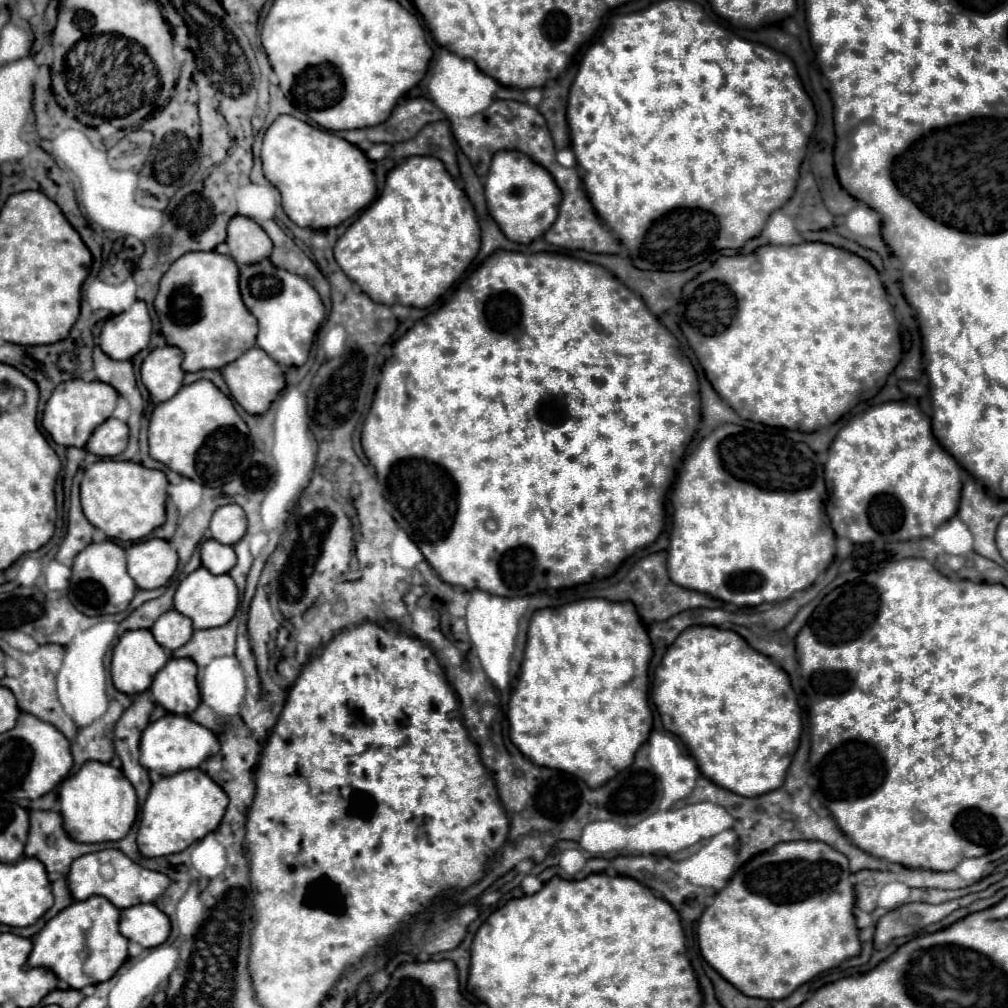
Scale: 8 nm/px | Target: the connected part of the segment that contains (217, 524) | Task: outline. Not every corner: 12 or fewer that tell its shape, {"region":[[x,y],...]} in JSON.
{"region":[[239,505],[213,513],[209,537],[235,545],[247,533],[247,517]]}

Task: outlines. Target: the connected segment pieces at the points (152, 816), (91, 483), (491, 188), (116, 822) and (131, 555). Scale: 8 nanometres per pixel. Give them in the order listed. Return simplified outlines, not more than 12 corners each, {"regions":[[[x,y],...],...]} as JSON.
{"regions":[[[201,769],[153,783],[137,833],[145,857],[215,831],[225,791]],[[133,461],[85,469],[81,505],[109,539],[165,523],[167,477]],[[499,151],[487,209],[523,245],[555,223],[553,177],[519,151]],[[87,761],[59,787],[69,837],[123,839],[137,793],[109,763]],[[165,539],[127,549],[127,571],[139,589],[163,587],[177,569]]]}

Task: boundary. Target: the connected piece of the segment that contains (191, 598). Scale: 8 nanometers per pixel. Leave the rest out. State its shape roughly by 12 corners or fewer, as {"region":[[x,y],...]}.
{"region":[[205,567],[175,591],[175,609],[193,629],[229,623],[239,591]]}

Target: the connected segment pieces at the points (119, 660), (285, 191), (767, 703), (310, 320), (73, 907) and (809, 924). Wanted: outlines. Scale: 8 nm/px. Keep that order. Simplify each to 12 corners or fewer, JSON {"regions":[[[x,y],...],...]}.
{"regions":[[[127,631],[113,649],[115,689],[137,695],[167,663],[151,631]],[[291,115],[261,161],[299,227],[337,227],[375,199],[365,153]],[[687,627],[655,669],[663,727],[719,787],[781,787],[801,709],[735,631]],[[269,259],[243,265],[239,291],[257,347],[303,365],[325,317],[319,293]],[[75,901],[37,937],[27,969],[71,989],[97,985],[127,959],[119,909]],[[779,843],[699,919],[705,961],[785,999],[859,955],[847,857]]]}

